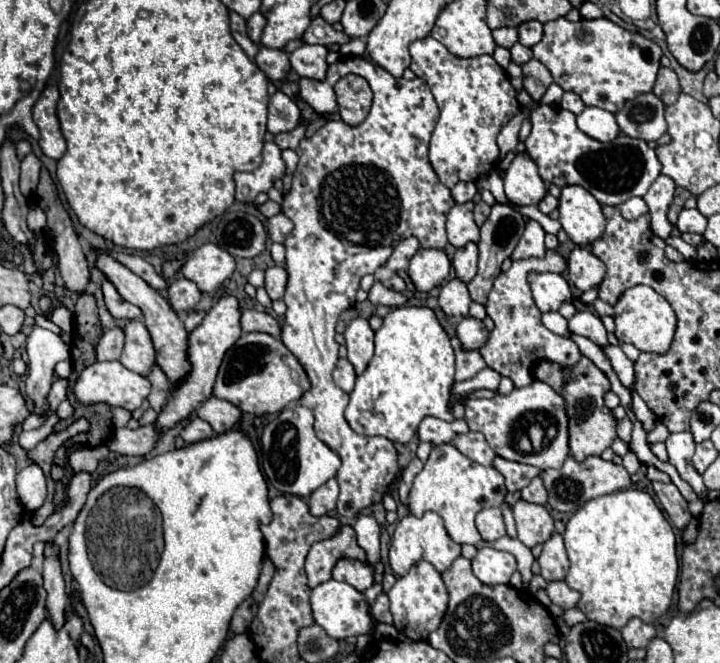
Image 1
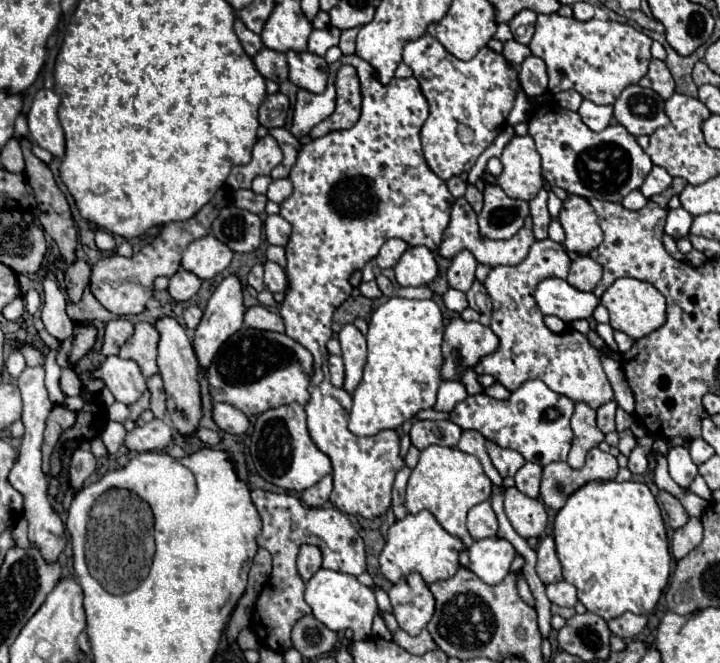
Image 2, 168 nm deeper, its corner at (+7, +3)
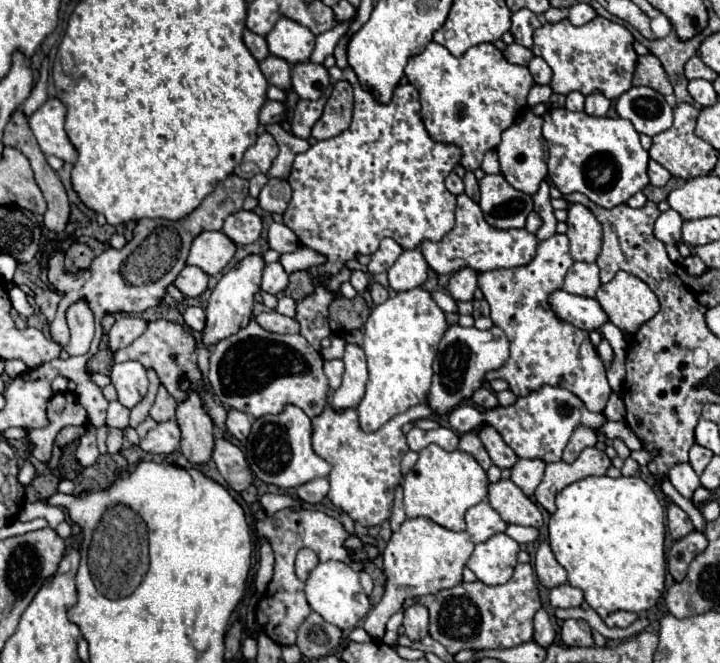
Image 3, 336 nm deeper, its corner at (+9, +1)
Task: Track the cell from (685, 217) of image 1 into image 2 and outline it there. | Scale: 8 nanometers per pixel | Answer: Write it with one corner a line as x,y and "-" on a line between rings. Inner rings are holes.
680,207
680,209
670,209
664,231
666,231
670,237
674,237
674,239
686,237
686,235
690,233
692,221
694,221
694,217
692,217
686,209
682,209
682,207

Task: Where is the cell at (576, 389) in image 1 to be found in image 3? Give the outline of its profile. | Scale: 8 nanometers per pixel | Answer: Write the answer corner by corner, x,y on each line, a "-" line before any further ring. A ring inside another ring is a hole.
580,425
578,429
574,429
574,433
572,433
572,437
570,437
570,441
568,441
566,449
564,449
562,459
564,461
574,461
574,457
578,457
578,453
582,449
594,447
594,445
596,445
596,433
592,429
588,429
588,427

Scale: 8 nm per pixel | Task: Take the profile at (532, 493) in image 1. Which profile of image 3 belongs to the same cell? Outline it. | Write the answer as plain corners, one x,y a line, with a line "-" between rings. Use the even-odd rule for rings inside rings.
518,459
512,467
512,481
530,497
544,477
544,467
542,459

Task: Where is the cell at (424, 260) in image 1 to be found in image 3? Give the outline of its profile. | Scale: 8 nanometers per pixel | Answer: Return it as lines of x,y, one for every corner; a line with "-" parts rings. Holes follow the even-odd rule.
420,249
402,251
396,263
388,269
388,283
394,291
410,291
424,285
428,277
428,263

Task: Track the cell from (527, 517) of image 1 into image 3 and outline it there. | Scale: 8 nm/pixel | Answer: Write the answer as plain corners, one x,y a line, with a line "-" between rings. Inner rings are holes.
500,479
488,485
488,503
500,513
506,523
524,527
542,525
540,509
510,479

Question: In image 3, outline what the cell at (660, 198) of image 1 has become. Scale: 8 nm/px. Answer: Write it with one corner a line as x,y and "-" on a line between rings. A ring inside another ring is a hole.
650,159
650,163
648,163
648,177
650,177
650,183
654,187
662,187
662,185
668,183
670,173
660,163
656,163
654,159

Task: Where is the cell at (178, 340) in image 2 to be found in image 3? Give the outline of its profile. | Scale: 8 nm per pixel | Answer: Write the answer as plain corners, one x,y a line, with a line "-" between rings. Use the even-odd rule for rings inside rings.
190,393
188,399
178,405
176,419
182,429
182,455
192,465
208,463
214,451
214,425
196,393

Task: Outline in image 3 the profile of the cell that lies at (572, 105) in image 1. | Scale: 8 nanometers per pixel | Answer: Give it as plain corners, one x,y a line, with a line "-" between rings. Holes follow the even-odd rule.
572,91
566,95
566,109
568,111
582,111
584,109
584,95
578,91

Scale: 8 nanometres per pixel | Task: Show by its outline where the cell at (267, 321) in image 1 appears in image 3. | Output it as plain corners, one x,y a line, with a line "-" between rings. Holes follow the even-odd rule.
270,311
270,313
260,313
256,317
256,321
268,329
268,331
274,331
274,333
300,333
300,323
296,319
290,319
290,317
284,317
276,311

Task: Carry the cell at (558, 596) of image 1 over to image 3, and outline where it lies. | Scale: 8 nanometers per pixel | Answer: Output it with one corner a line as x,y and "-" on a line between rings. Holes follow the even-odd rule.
568,583
564,585
558,585
554,589
550,589
550,603
552,607
562,607
562,609
568,609
568,607
580,607
584,601
584,593

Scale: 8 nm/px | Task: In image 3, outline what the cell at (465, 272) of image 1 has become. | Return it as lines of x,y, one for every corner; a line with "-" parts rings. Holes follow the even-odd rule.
468,267
456,271
450,279
448,289
456,301
472,301
474,291
476,291
476,271

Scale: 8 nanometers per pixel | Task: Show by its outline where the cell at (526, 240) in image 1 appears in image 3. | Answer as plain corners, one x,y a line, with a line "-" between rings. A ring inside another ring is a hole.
466,193
458,195
456,203
456,225
440,241
422,241
420,249
430,269
438,275
450,275
458,269
470,267
474,271
492,271
492,269
514,269
530,263
536,255
538,239
526,229
496,229
486,223
480,205
470,199

